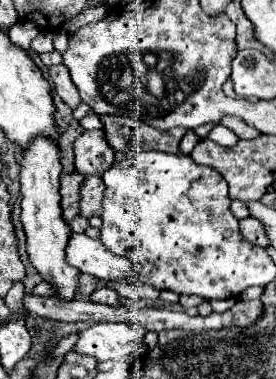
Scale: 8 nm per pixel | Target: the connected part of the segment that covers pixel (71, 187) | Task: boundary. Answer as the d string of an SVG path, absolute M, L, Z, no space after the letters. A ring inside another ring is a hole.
M64 174L60 180L60 206L62 206L62 216L66 224L78 214L78 200L80 200L80 186L82 186L82 174Z

